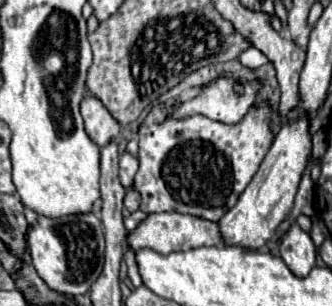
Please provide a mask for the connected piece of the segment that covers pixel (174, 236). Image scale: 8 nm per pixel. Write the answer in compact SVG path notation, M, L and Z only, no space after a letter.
M163 212L163 214L147 214L147 218L127 234L127 248L131 252L139 252L143 248L155 250L159 254L171 254L171 252L181 252L181 250L191 250L191 248L201 248L201 246L219 246L221 234L217 230L215 222L203 220L203 218L193 218L189 214L179 214L179 212Z

